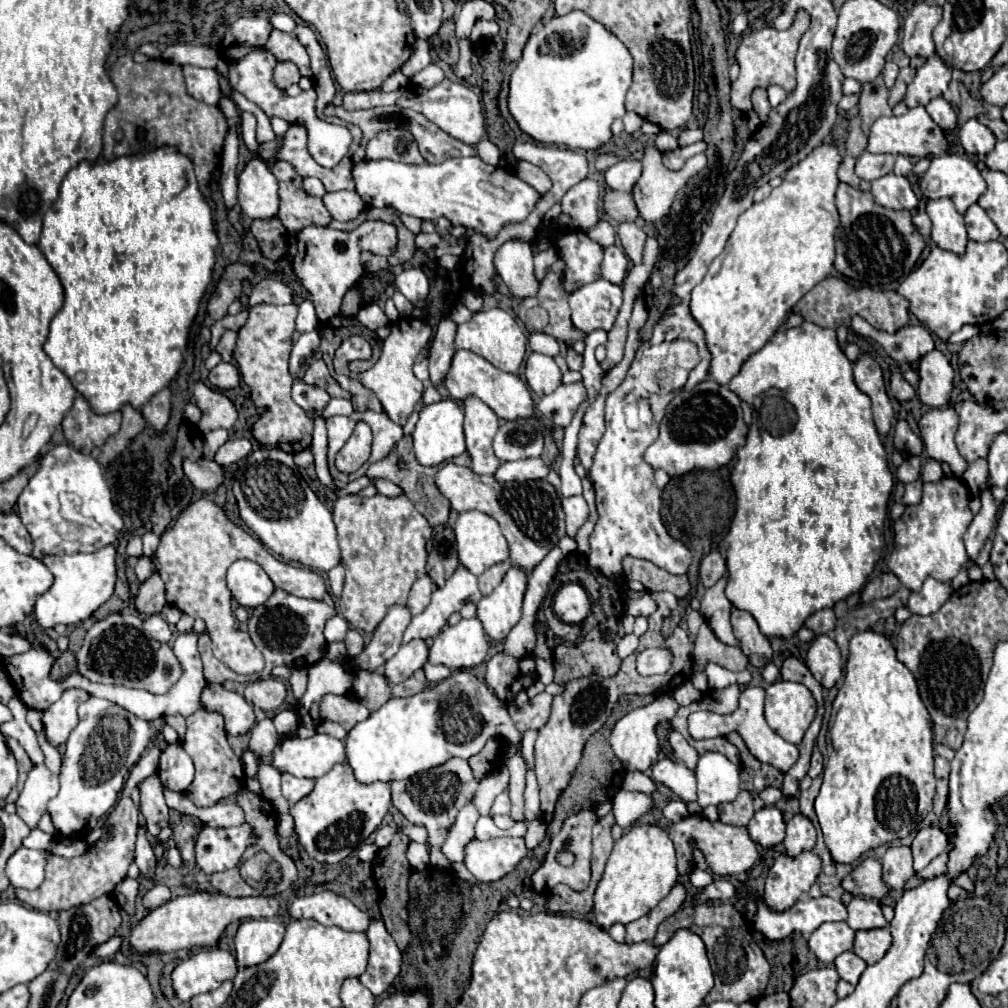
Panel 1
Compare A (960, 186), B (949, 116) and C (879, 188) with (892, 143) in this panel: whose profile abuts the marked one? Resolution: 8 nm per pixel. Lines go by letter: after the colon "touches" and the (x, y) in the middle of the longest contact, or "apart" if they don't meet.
A: touches (941, 154)
B: touches (934, 121)
C: apart

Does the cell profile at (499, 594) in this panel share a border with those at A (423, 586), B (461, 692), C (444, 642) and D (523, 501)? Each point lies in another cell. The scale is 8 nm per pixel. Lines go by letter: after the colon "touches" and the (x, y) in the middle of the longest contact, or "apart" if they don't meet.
A: apart
B: apart
C: touches (483, 627)
D: touches (521, 567)

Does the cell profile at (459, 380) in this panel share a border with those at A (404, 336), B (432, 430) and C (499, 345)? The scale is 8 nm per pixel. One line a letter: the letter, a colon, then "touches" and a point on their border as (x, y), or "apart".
A: apart
B: touches (454, 399)
C: touches (487, 361)

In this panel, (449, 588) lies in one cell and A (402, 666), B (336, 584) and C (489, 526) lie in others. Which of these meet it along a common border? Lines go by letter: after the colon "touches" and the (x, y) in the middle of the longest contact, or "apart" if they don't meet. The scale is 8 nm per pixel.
A: touches (414, 639)
B: apart
C: touches (468, 569)

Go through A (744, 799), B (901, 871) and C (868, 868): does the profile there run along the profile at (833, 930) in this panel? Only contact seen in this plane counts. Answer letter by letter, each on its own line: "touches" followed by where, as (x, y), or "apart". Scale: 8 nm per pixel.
A: apart
B: apart
C: apart

